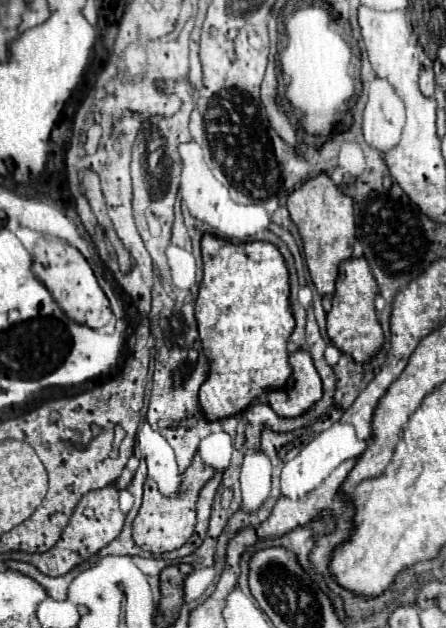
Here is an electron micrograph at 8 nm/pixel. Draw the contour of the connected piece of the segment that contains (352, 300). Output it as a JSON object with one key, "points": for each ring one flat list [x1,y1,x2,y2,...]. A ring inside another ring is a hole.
{"points":[[364,257,348,259,340,265,340,275,336,281,336,293,332,299,332,309,328,313,328,337,330,341,346,355,352,355,354,361,370,361,384,343,384,333,374,309,376,299,376,281,370,271,370,265]]}

